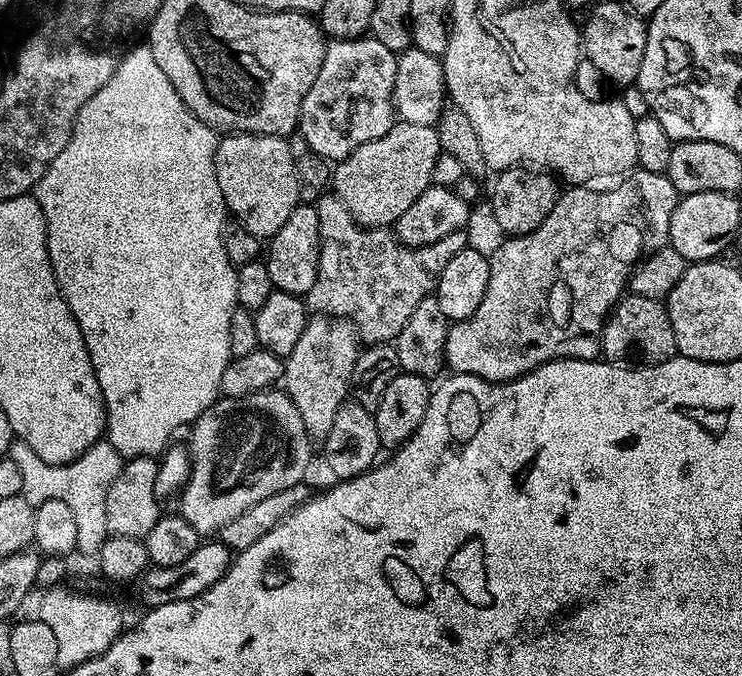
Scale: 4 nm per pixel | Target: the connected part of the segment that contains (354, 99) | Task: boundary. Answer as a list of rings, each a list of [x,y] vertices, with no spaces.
[[[371,38],[332,40],[324,49],[322,70],[314,86],[302,98],[299,135],[306,138],[310,150],[323,160],[339,162],[374,138],[390,130],[396,116],[392,104],[397,53]]]

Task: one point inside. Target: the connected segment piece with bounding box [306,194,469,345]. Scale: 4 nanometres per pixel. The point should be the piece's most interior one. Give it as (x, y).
(365, 275)

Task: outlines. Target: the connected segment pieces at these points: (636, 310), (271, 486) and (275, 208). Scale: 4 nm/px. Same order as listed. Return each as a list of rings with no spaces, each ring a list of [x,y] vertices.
[[[625,294],[612,307],[612,313],[604,322],[604,331],[600,333],[603,359],[608,362],[627,361],[624,359],[632,347],[636,347],[645,356],[648,364],[661,364],[678,355],[674,342],[674,326],[670,326],[670,314],[661,301]]]
[[[279,387],[263,388],[245,396],[217,398],[190,425],[192,473],[178,496],[179,515],[184,516],[186,522],[190,522],[195,532],[219,533],[220,528],[226,526],[226,522],[238,518],[242,510],[250,510],[250,506],[262,502],[262,498],[269,494],[278,494],[278,490],[286,490],[301,483],[308,472],[308,463],[312,460],[312,447],[314,441],[302,422],[302,416],[298,414],[298,408],[294,406],[287,392]]]
[[[249,132],[221,135],[214,154],[214,170],[218,186],[222,189],[225,209],[230,213],[231,219],[246,226],[246,230],[250,230],[250,234],[255,236],[271,238],[274,234],[278,234],[286,218],[290,218],[297,204],[301,203],[298,173],[294,170],[294,158],[290,154],[290,146],[285,137],[263,136]]]

